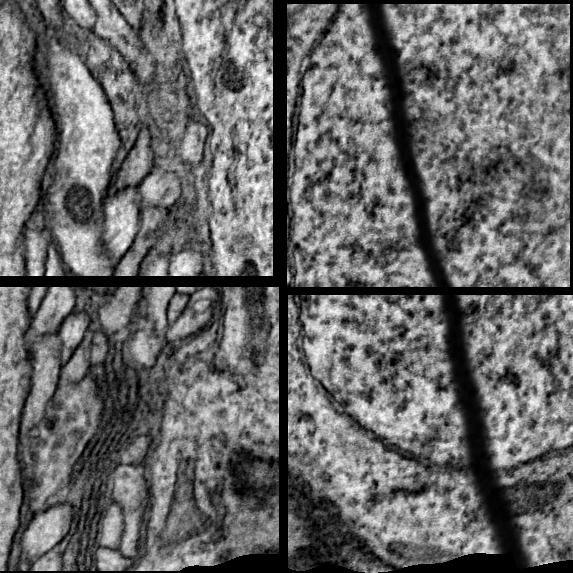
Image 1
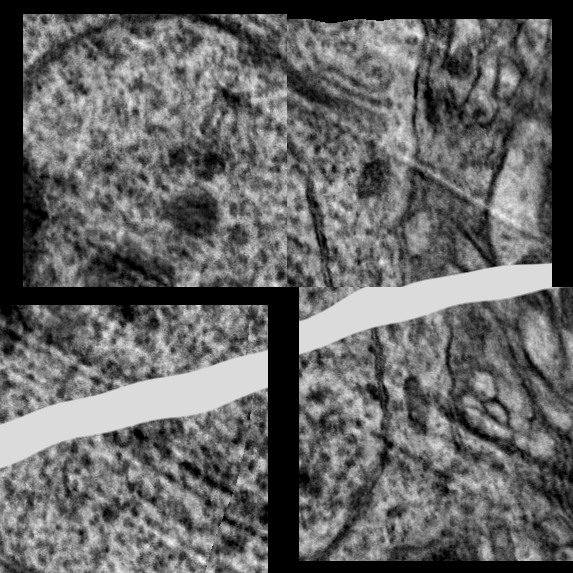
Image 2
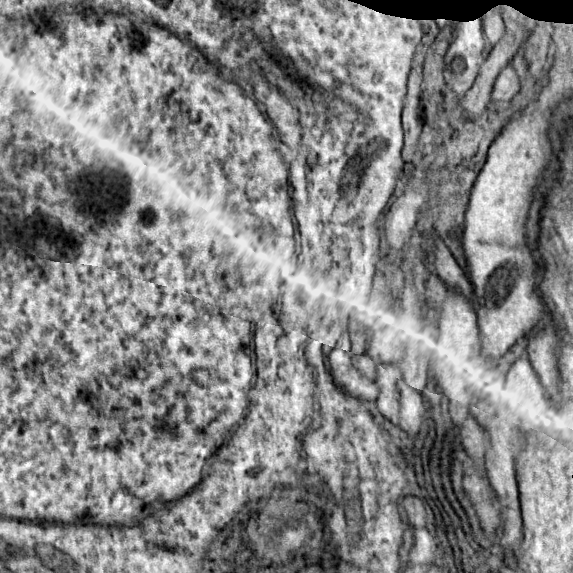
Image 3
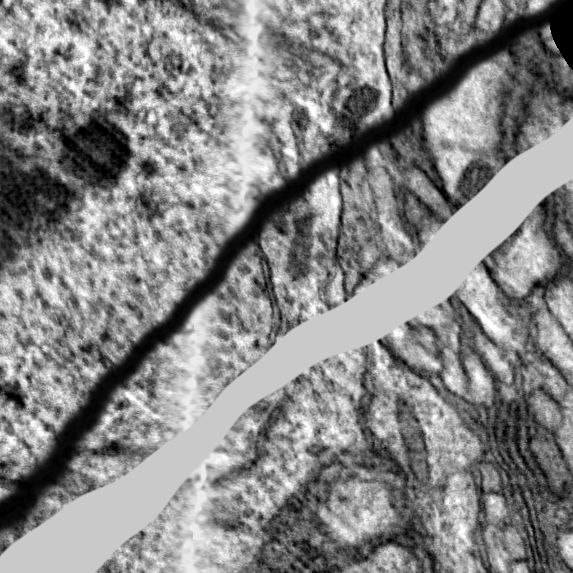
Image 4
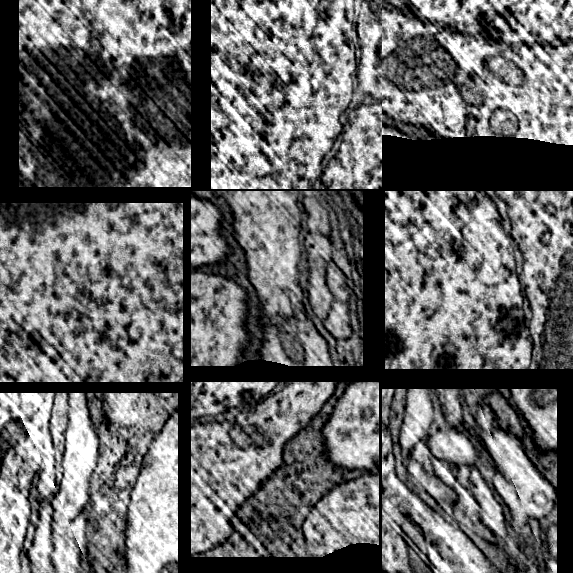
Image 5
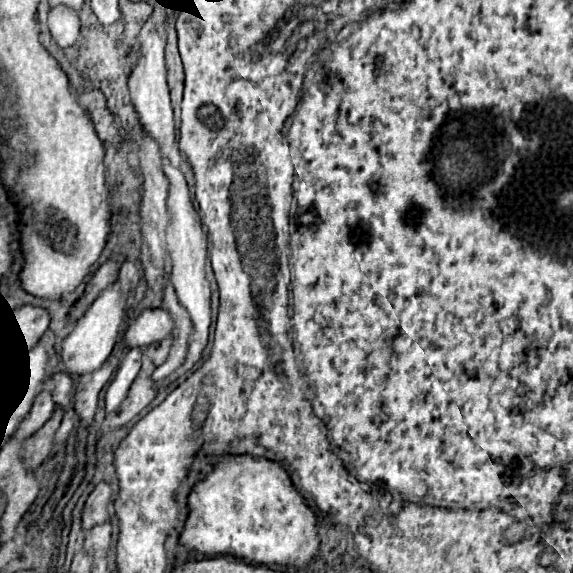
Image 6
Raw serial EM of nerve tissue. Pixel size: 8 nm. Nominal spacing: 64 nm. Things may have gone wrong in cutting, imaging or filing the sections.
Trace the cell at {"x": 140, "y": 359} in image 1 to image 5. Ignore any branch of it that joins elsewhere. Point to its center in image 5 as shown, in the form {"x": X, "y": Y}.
{"x": 491, "y": 515}

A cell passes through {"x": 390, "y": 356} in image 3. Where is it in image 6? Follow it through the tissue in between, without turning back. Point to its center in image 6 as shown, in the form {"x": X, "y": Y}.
{"x": 150, "y": 326}

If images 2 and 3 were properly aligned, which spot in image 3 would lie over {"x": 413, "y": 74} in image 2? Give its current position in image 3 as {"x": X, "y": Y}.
{"x": 406, "y": 73}

